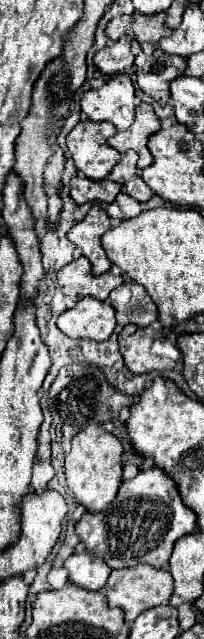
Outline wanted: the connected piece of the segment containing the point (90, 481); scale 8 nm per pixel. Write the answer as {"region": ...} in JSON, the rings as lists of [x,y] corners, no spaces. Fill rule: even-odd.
{"region":[[[87,425],[71,439],[71,451],[65,455],[67,487],[75,495],[77,503],[81,503],[87,511],[91,513],[105,511],[107,505],[115,499],[123,477],[121,455],[123,455],[121,441],[113,433],[107,433],[101,425]]]}

